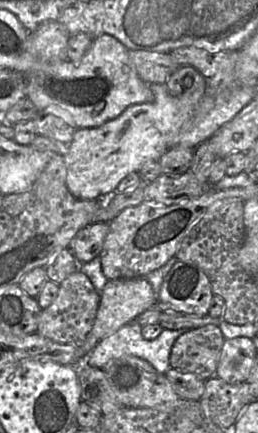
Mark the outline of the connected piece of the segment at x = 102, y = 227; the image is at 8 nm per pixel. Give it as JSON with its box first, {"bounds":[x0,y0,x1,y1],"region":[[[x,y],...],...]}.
{"bounds":[70,222,109,263],"region":[[[95,222],[78,232],[70,244],[70,251],[80,263],[86,263],[100,255],[109,223]]]}

